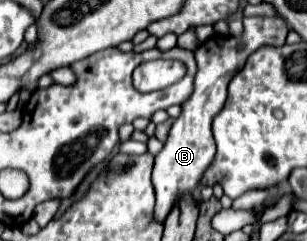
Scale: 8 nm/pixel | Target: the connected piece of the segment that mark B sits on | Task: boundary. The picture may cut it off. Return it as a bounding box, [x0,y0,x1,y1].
[153,17,289,223]

